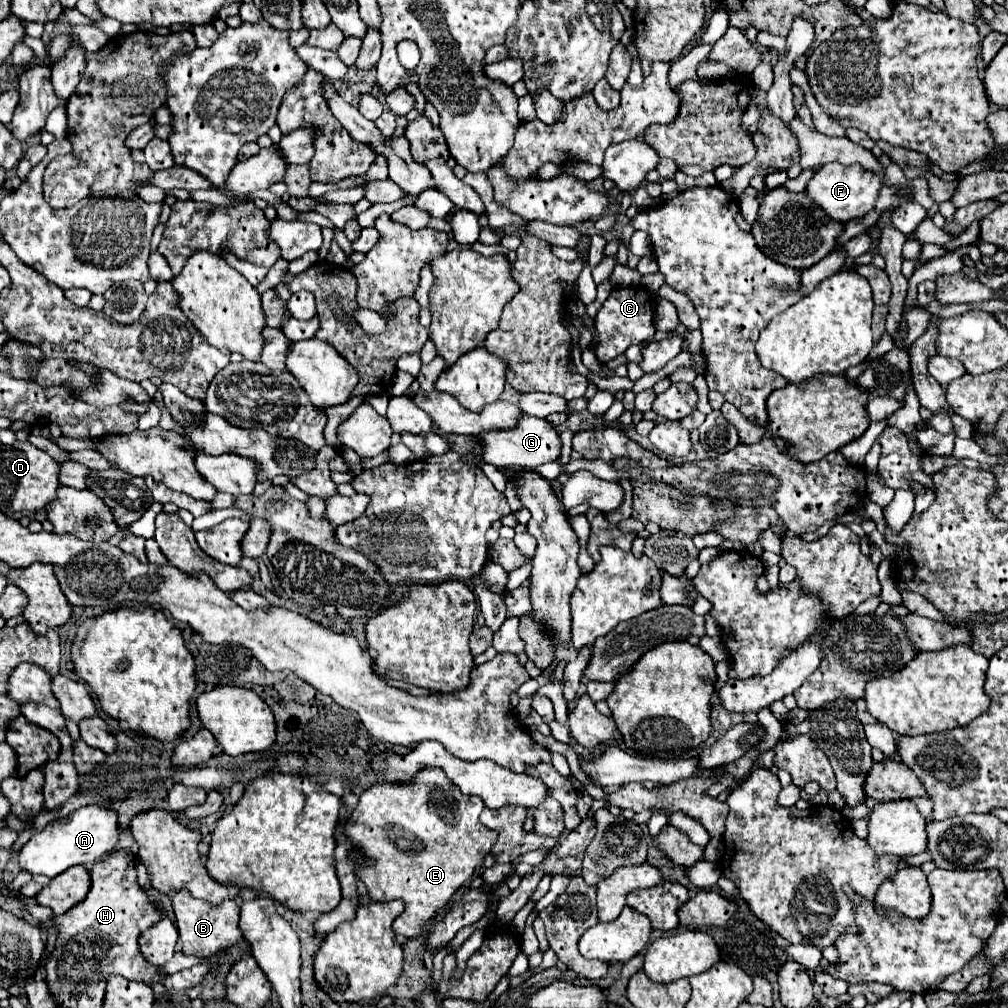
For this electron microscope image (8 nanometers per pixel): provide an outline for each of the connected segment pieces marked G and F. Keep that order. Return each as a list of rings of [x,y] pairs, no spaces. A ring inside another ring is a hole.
[[[525,413],[519,415],[517,425],[513,429],[507,429],[507,431],[503,431],[503,429],[483,431],[483,433],[475,435],[475,439],[479,441],[483,461],[493,463],[497,467],[523,465],[523,467],[531,469],[531,467],[537,467],[541,463],[557,461],[559,459],[559,449],[561,449],[561,439],[559,439],[555,427],[547,419],[531,417],[531,415],[525,415]]]
[[[827,163],[815,171],[811,181],[805,187],[805,195],[825,211],[825,215],[837,223],[847,223],[851,219],[867,215],[877,199],[879,179],[871,175],[871,171],[863,171],[863,167],[847,167],[841,163]]]

